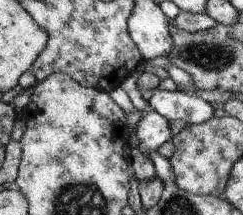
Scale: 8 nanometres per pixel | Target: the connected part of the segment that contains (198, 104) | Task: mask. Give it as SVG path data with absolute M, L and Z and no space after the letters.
M157 90L149 98L149 105L165 119L177 119L187 125L201 125L219 113L212 105L198 97L189 97L182 91Z

